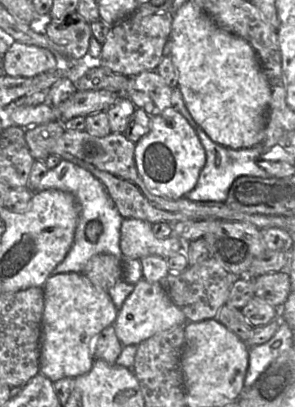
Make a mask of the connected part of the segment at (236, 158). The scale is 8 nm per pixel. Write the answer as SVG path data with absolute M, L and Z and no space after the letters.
M179 86L172 89L171 96L172 106L179 111L190 125L195 129L206 154L206 162L202 168L197 184L193 190L186 194L186 198L192 201L216 201L225 202L230 186L232 183L241 176L252 176L267 178L270 177L268 173L262 169L258 164L257 160L262 152L262 144L250 148L241 149L231 149L219 145L212 141L212 139L207 135L207 133L198 125L194 120L190 112L188 111L181 90Z

